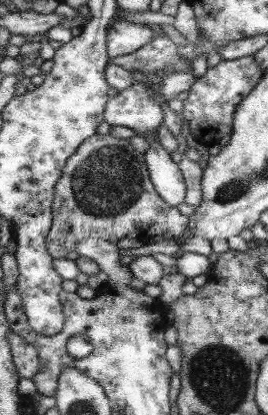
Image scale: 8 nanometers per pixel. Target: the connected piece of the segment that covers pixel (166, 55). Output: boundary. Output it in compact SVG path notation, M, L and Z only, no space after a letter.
M167 35L155 36L153 41L139 50L125 56L111 58L111 63L121 65L129 72L135 70L143 72L150 82L152 82L153 73L163 67L171 67L175 72L187 73L192 70L190 64L179 56L178 46Z

